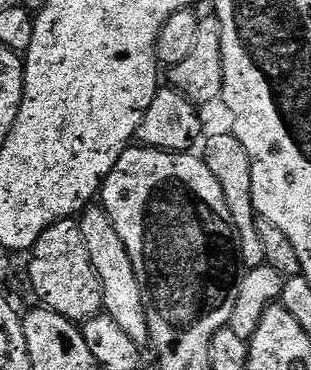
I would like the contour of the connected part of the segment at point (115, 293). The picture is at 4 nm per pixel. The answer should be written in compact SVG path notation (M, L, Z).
M91 205L78 216L81 237L85 239L85 249L89 251L89 261L97 271L101 281L103 294L103 311L113 321L117 321L126 335L133 337L137 344L146 344L149 340L149 329L145 309L141 301L141 289L137 285L137 277L133 273L133 261L129 261L129 253L125 253L125 245L121 237L117 237L117 229L113 229L113 221L103 212L102 206Z

